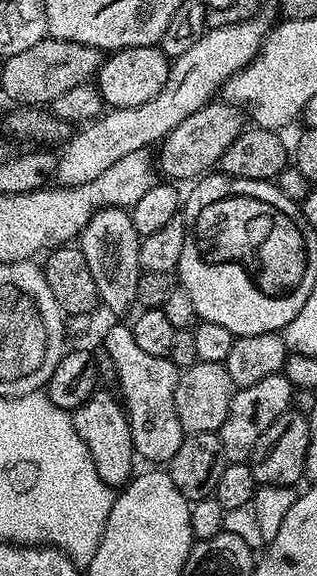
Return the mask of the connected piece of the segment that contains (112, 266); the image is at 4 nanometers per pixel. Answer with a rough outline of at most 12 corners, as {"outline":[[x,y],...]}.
{"outline":[[117,206],[79,235],[98,301],[115,314],[138,301],[141,236]]}

